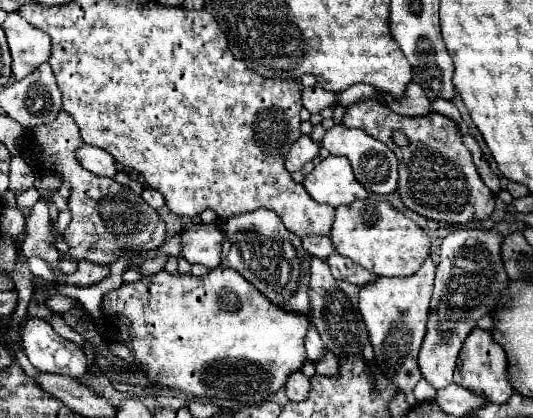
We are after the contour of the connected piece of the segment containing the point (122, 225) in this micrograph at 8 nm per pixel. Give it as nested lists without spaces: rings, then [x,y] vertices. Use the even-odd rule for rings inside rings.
[[[61,109],[53,125],[39,125],[35,129],[25,129],[27,149],[35,153],[35,167],[39,171],[49,171],[61,179],[61,183],[71,185],[71,222],[64,233],[69,245],[69,255],[79,259],[89,259],[95,263],[109,265],[121,251],[129,249],[157,249],[165,241],[165,223],[159,213],[149,207],[142,197],[129,188],[125,189],[115,179],[99,177],[87,171],[77,161],[77,149],[83,145],[81,133],[73,117]]]

